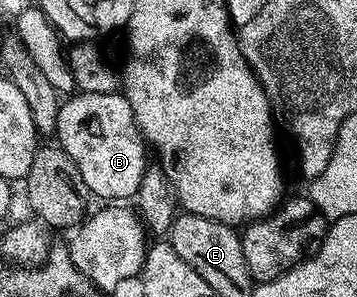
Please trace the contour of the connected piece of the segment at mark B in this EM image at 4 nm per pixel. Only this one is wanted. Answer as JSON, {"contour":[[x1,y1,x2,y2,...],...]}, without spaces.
{"contour":[[75,92,62,101,62,110,58,112,57,144,80,167,80,176,90,188,95,198,103,197,106,203,126,203,137,198,138,188,148,168,146,152,148,146,142,136,138,122,134,120,134,112,121,92,108,95,92,95,91,93]]}

